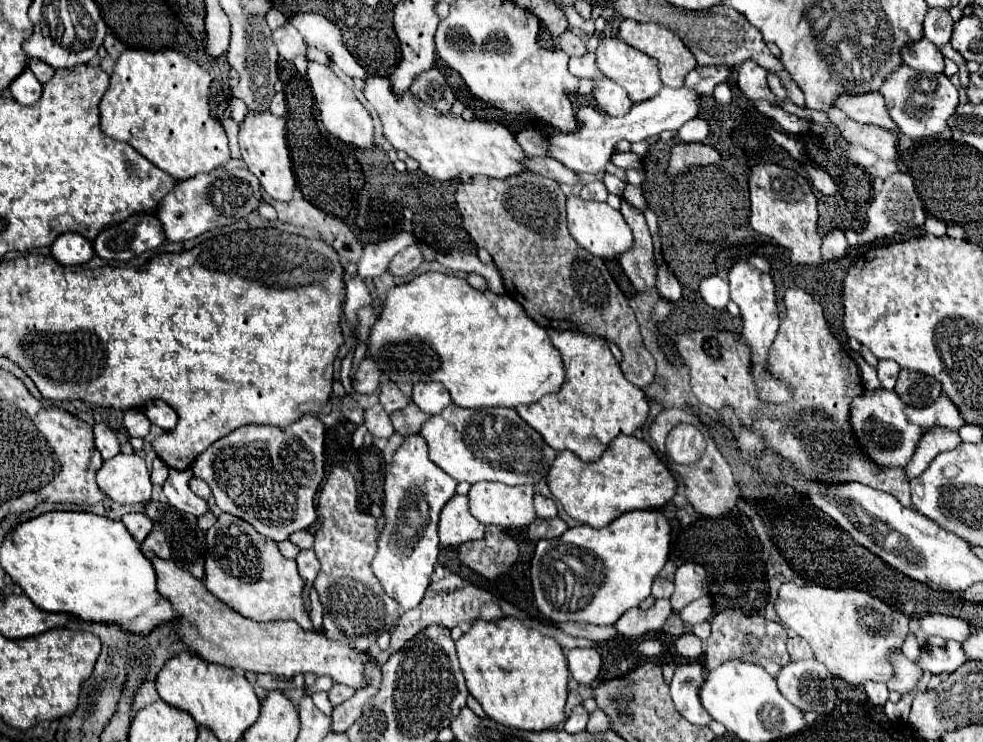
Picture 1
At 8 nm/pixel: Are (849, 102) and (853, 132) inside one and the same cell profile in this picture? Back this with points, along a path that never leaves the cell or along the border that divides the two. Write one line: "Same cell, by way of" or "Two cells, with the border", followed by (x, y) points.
Two cells, with the border (832, 106), (844, 111), (857, 123), (878, 125), (879, 127), (898, 132)

